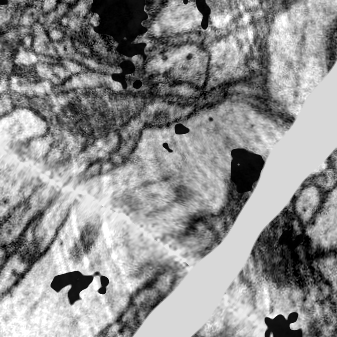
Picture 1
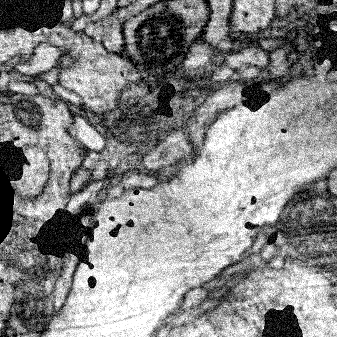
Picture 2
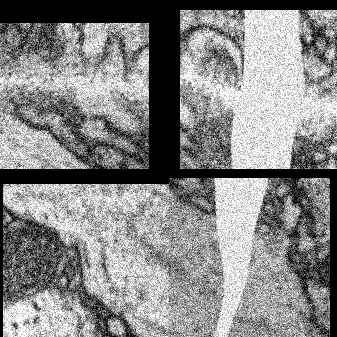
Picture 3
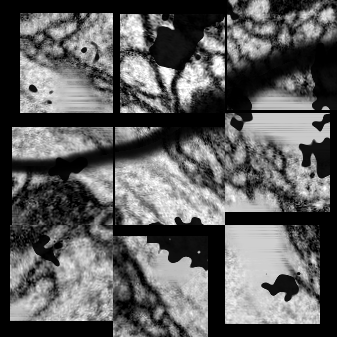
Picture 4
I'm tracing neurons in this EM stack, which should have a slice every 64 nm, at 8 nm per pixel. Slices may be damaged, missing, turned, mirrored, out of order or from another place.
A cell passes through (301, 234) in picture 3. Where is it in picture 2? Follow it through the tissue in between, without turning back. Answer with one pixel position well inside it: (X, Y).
(81, 176)

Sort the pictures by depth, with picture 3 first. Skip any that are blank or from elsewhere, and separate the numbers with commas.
3, 2, 4, 1

